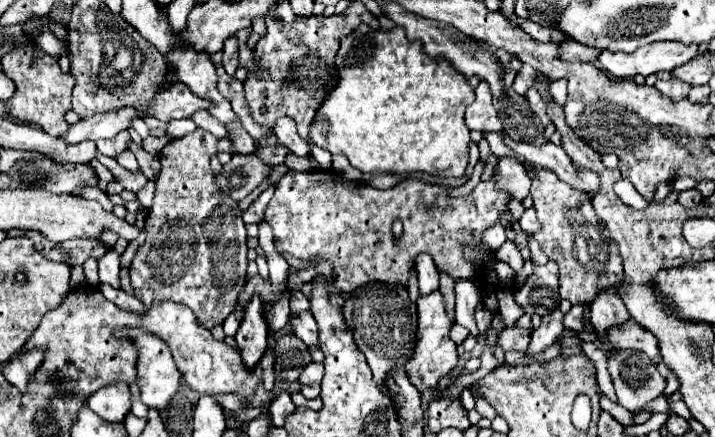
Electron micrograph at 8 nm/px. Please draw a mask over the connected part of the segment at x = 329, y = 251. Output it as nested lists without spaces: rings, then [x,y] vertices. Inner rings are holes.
[[[288,171],[276,185],[276,193],[272,201],[266,207],[266,221],[274,229],[274,245],[280,253],[288,253],[296,259],[300,259],[306,267],[316,267],[322,261],[330,261],[332,269],[336,273],[334,285],[340,291],[352,293],[356,287],[366,285],[370,281],[388,281],[390,285],[406,285],[408,283],[408,271],[414,267],[414,259],[418,253],[426,251],[436,261],[438,271],[446,271],[454,279],[476,279],[482,283],[484,279],[484,255],[494,253],[482,243],[482,231],[496,223],[498,213],[506,211],[506,201],[510,193],[498,191],[492,183],[480,181],[476,189],[466,197],[450,197],[446,187],[428,185],[424,181],[418,181],[414,177],[408,177],[400,181],[396,187],[382,191],[368,183],[354,183],[354,181],[342,181],[334,171],[310,171],[310,173],[298,173]],[[394,219],[400,219],[404,223],[404,233],[400,243],[394,245],[392,235],[392,223]],[[472,245],[478,253],[478,263],[472,265],[464,255],[462,247]]]

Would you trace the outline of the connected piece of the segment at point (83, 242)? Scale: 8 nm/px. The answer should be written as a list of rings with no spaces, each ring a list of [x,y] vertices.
[[[19,229],[8,231],[8,237],[18,236],[30,237],[34,241],[36,249],[46,259],[50,259],[50,261],[62,261],[62,263],[66,263],[70,267],[82,265],[90,257],[100,259],[104,253],[110,251],[100,239],[72,239],[72,241],[54,243],[54,241],[48,241],[46,237],[42,237],[40,231],[22,231]]]

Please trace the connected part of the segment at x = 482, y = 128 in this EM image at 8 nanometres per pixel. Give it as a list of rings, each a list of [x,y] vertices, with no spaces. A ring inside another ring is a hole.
[[[486,81],[476,87],[476,99],[466,109],[466,125],[470,131],[480,133],[500,133],[502,121],[492,105],[492,91]]]

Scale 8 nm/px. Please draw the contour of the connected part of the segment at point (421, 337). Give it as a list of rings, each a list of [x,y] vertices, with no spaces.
[[[436,289],[428,295],[420,295],[418,301],[418,335],[416,335],[416,353],[412,361],[408,363],[408,377],[416,385],[418,391],[432,389],[440,377],[448,375],[456,363],[458,363],[458,353],[456,353],[456,343],[450,339],[450,327],[452,327],[452,317],[446,313],[444,297]]]

